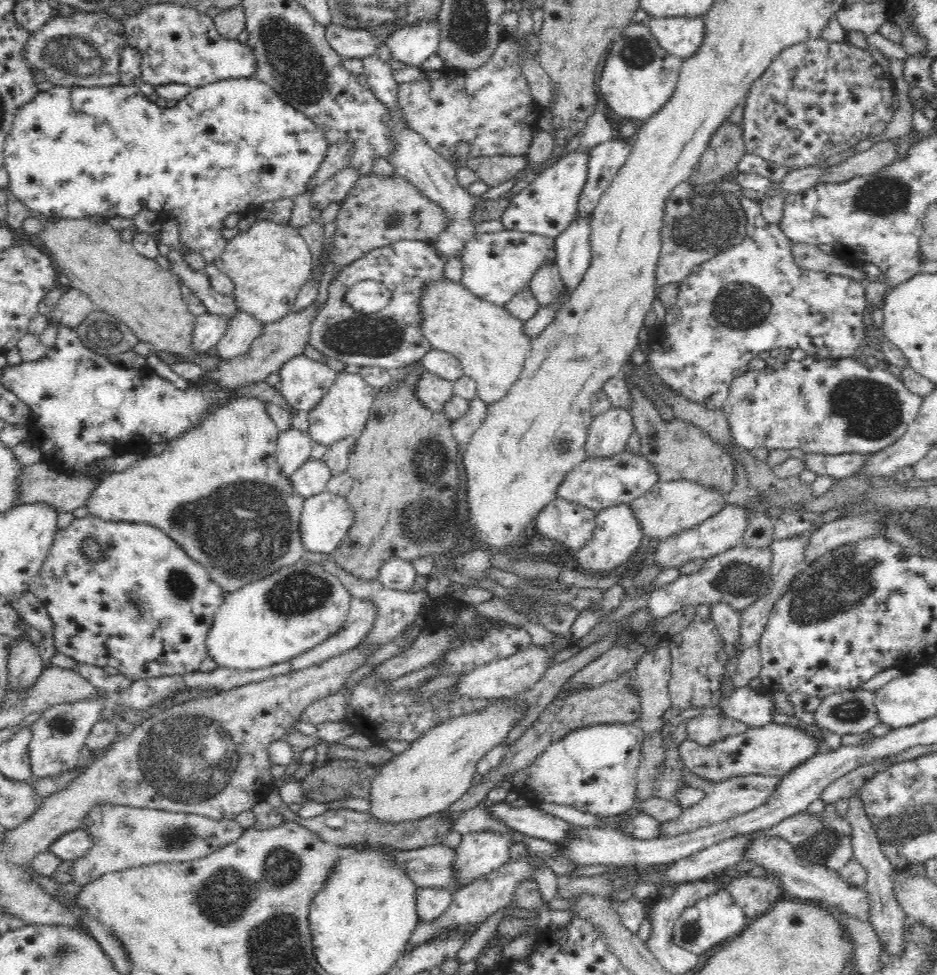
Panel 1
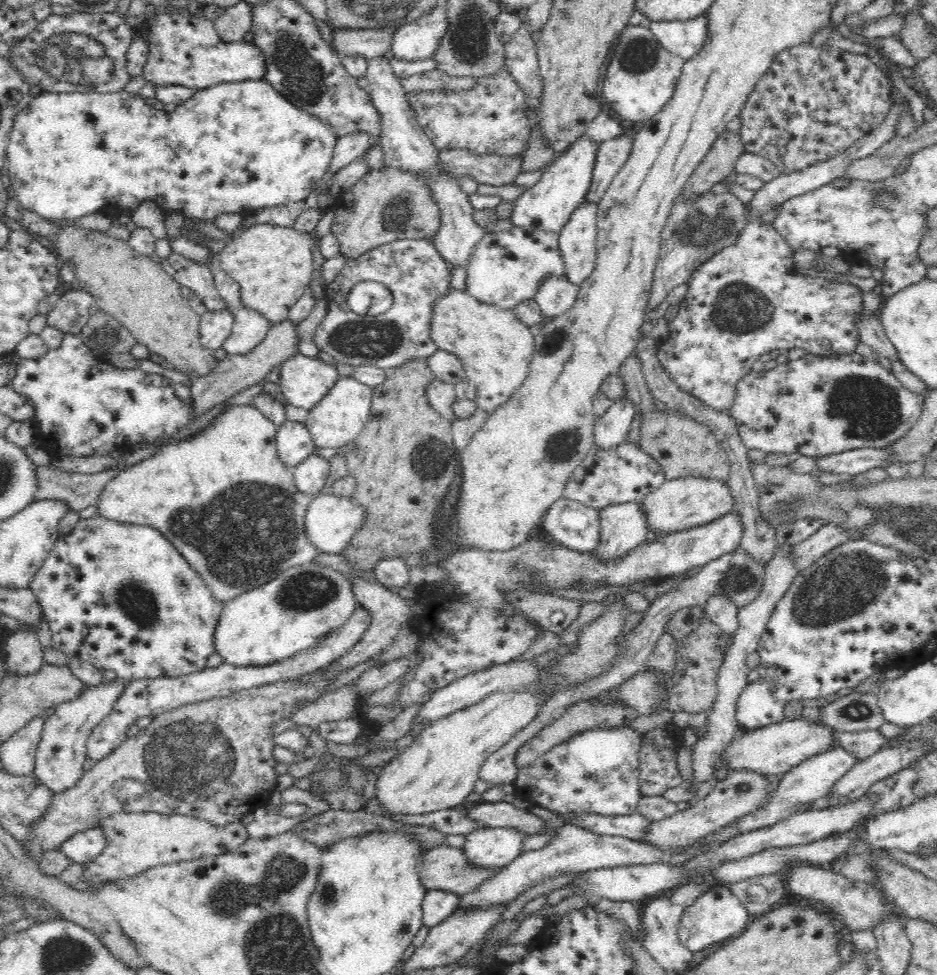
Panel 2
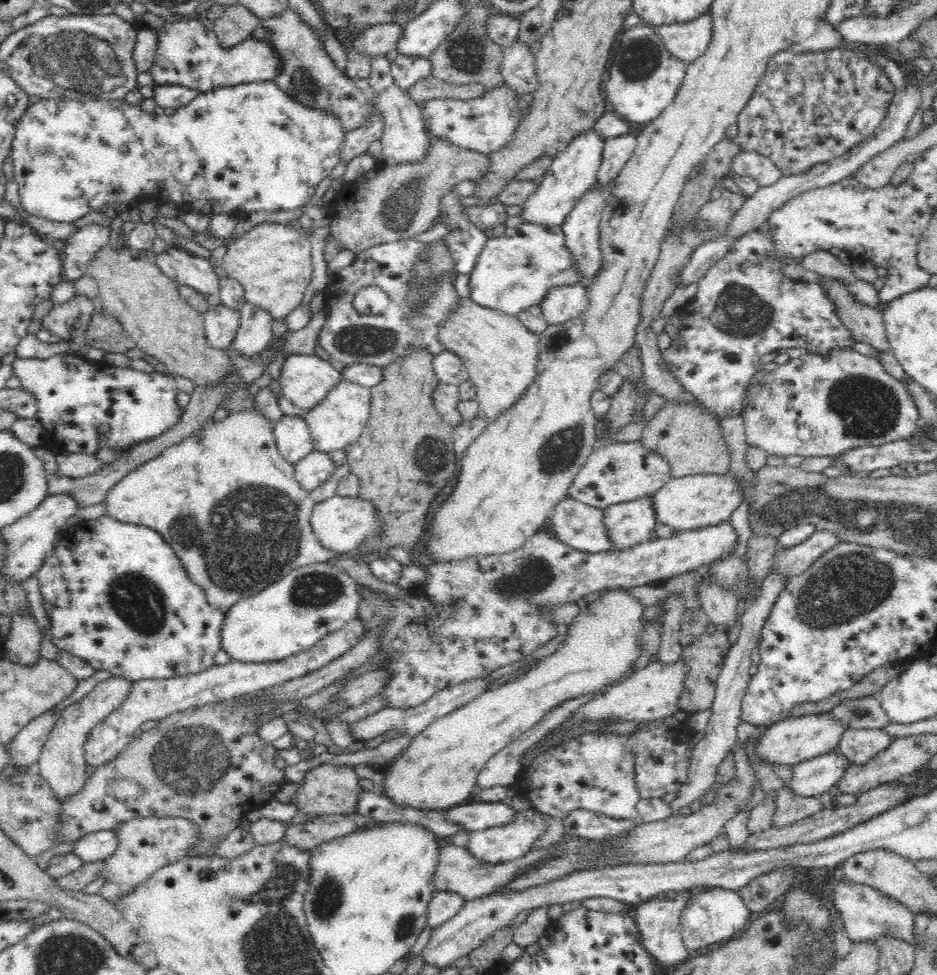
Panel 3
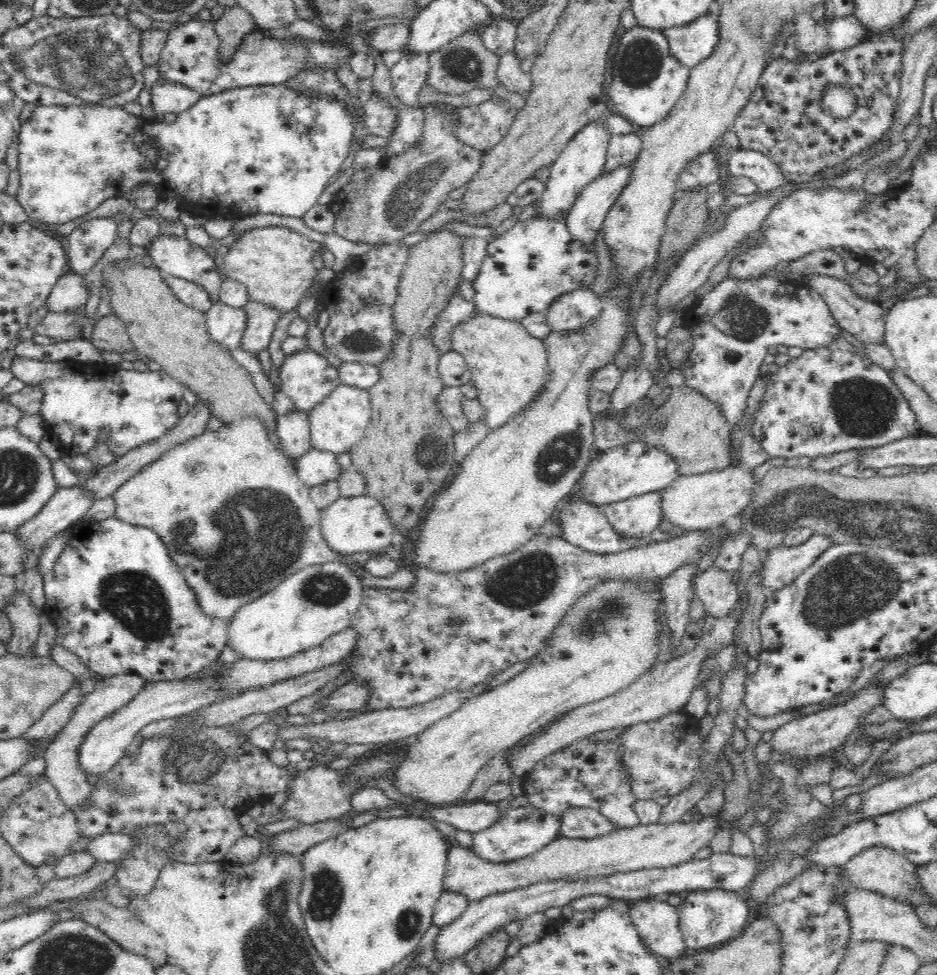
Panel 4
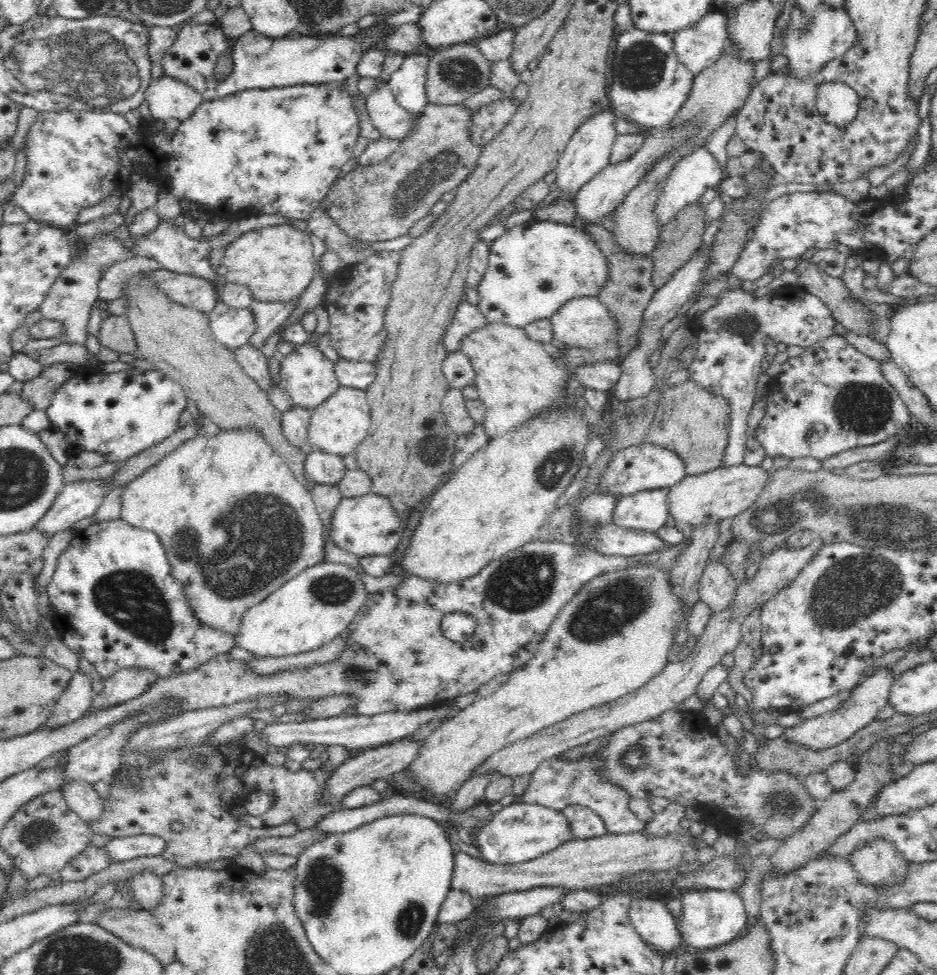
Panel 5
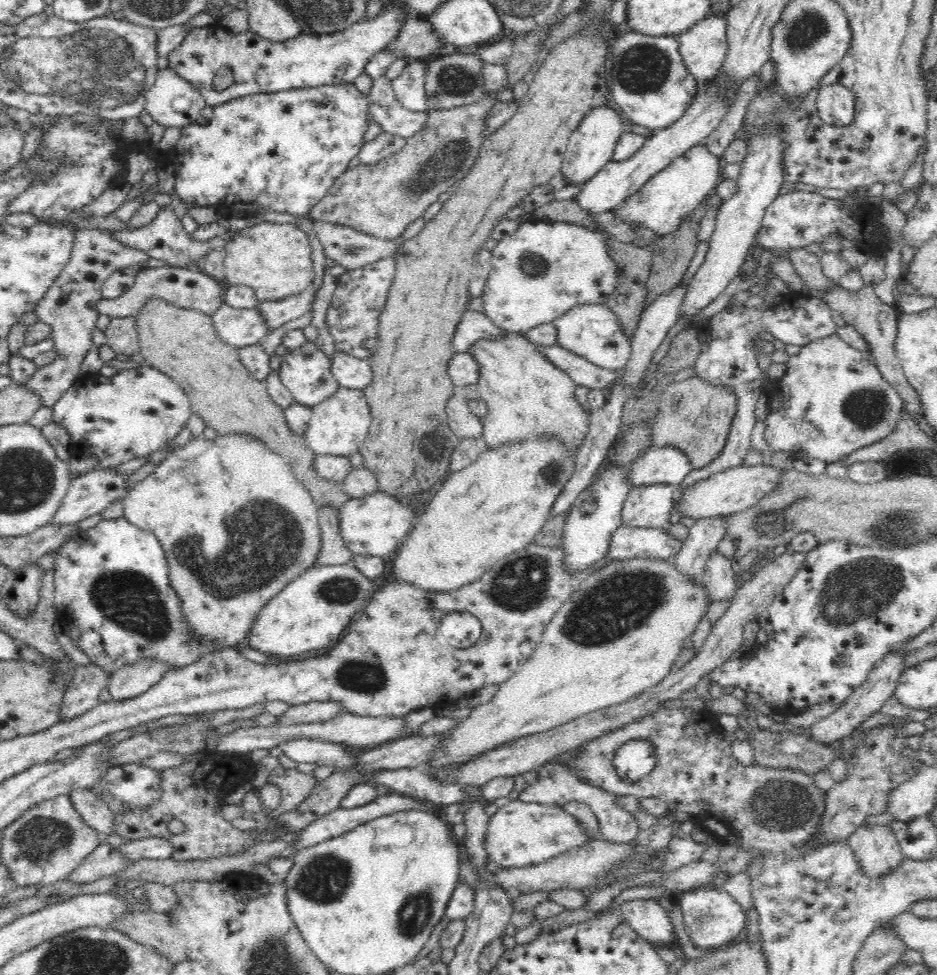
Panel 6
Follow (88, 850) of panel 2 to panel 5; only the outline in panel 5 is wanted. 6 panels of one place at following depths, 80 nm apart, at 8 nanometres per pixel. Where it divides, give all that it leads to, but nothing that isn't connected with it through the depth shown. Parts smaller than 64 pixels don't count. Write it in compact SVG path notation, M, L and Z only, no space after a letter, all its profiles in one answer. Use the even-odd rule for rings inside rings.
M136 835L114 837L104 847L112 862L122 862L142 856L163 856L167 850L161 836Z

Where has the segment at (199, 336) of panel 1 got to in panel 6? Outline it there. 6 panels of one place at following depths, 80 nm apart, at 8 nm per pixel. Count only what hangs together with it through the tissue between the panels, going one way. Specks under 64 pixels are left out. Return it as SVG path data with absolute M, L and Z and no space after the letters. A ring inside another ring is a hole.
M223 303L211 317L220 340L237 349L264 343L274 332L258 309L234 308Z

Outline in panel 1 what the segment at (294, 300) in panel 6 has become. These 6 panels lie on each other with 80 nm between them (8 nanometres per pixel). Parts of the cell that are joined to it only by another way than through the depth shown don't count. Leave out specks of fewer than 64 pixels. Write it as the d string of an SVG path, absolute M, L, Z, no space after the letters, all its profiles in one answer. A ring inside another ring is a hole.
M238 310L231 318L224 336L216 344L218 358L228 360L244 354L262 331L262 322L254 316Z

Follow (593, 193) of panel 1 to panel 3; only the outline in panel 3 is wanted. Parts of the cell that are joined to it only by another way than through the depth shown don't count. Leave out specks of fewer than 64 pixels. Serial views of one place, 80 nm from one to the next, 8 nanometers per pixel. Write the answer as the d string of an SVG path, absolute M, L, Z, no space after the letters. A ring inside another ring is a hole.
M626 134L617 138L608 138L604 141L602 163L596 183L614 181L626 164L632 159L636 151L637 135Z

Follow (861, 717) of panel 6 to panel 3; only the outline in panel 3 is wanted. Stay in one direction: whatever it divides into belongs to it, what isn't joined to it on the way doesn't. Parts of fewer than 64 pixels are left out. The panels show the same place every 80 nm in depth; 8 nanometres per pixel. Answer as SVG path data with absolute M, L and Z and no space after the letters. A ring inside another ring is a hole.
M831 712L818 715L807 715L804 717L788 717L770 725L765 734L758 737L755 744L755 755L766 764L789 764L796 766L805 760L830 753L837 750L842 734L847 727L834 718Z

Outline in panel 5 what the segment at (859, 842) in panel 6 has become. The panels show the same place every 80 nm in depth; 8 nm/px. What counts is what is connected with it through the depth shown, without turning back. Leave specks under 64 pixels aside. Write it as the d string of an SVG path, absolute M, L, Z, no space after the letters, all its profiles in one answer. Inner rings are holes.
M873 838L855 849L849 859L854 865L856 877L862 883L887 887L900 882L907 875L910 863L904 859L894 843Z

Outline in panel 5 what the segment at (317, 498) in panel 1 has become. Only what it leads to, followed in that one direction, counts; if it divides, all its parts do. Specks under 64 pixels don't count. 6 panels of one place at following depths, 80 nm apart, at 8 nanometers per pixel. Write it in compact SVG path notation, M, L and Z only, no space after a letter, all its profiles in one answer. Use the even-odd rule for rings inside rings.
M366 494L366 496L342 497L334 510L332 518L332 541L342 550L359 557L388 556L398 548L398 542L404 528L405 517L396 513L392 503L384 495Z

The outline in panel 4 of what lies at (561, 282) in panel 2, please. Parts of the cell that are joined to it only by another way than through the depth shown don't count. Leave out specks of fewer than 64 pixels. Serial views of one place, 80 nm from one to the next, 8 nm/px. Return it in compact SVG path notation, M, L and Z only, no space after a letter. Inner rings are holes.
M572 290L552 302L546 310L548 324L553 332L576 332L584 326L590 326L600 316L598 296L588 290Z

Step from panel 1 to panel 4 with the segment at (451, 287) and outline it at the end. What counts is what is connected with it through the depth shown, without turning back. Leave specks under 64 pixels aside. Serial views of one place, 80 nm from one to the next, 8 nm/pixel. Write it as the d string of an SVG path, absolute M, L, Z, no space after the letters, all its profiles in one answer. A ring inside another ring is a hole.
M477 311L472 318L460 322L450 331L452 350L464 355L472 374L471 383L477 388L477 399L484 407L484 421L489 430L500 428L520 414L520 410L528 408L553 376L552 370L548 370L544 342L528 334L521 322L494 318Z

